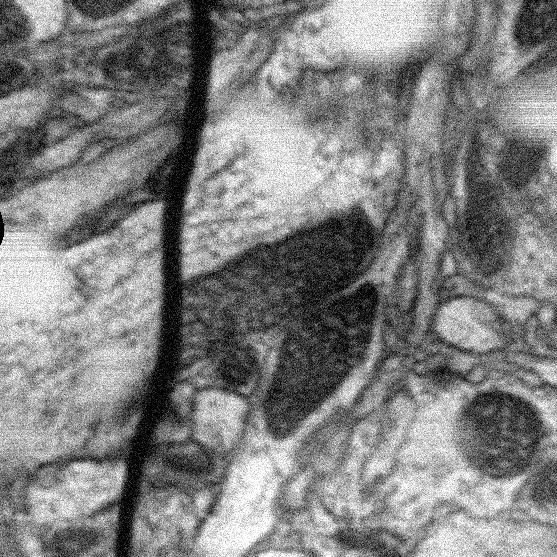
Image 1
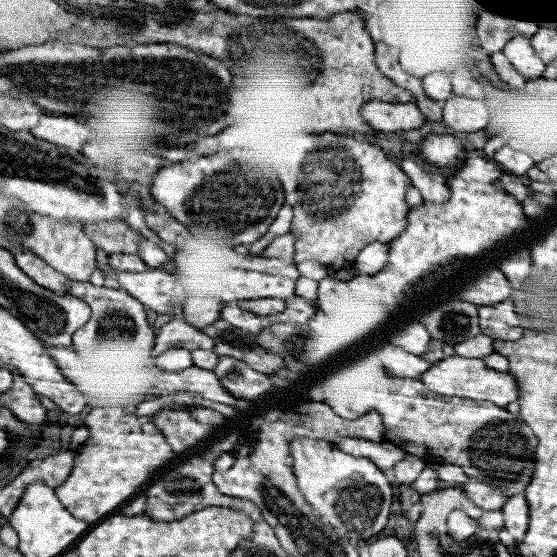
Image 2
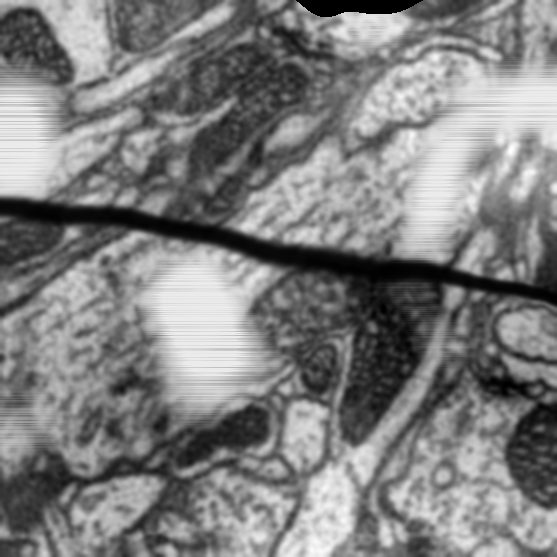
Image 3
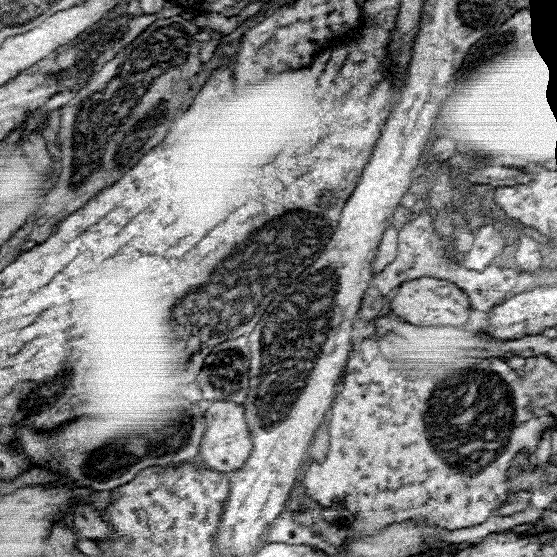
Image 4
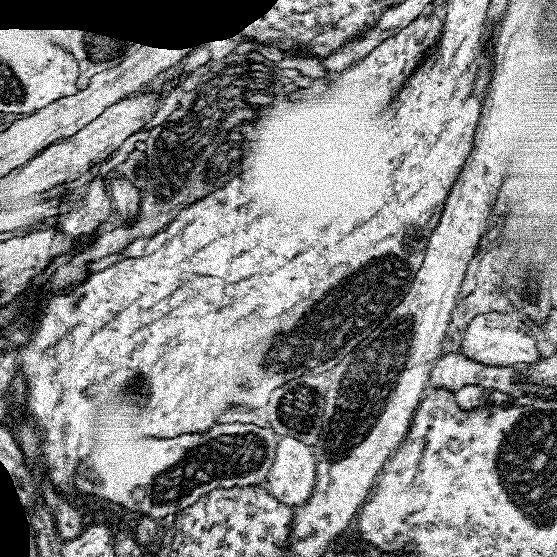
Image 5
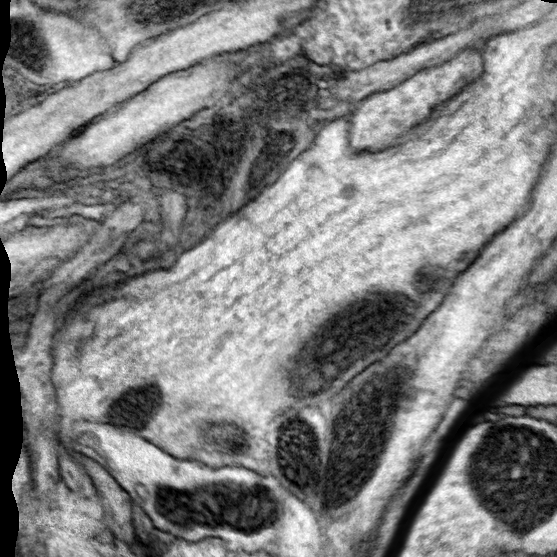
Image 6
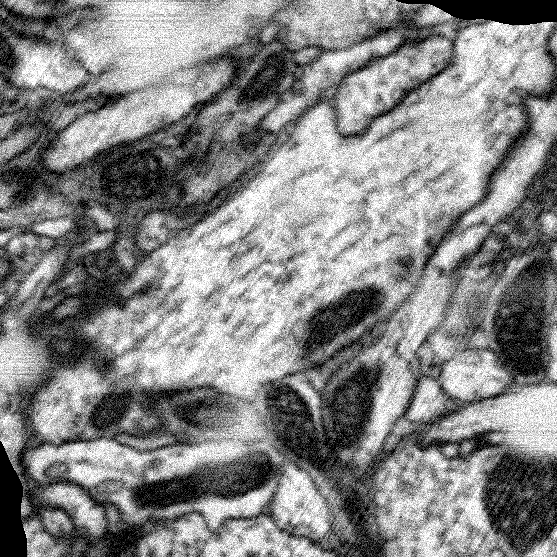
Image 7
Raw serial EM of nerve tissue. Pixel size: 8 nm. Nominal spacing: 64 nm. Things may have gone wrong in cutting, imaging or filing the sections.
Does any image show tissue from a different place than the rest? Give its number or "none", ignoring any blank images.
2

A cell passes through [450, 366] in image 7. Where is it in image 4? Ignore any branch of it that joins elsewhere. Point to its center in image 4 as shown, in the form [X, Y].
[432, 301]

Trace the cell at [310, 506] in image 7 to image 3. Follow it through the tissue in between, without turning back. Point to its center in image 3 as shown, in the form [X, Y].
[303, 441]

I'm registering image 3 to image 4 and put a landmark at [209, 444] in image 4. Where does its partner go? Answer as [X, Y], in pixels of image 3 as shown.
[292, 445]

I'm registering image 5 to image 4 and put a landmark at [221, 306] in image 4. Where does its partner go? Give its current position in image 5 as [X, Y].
[303, 348]

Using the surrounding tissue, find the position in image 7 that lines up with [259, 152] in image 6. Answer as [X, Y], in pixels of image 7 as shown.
[230, 155]

